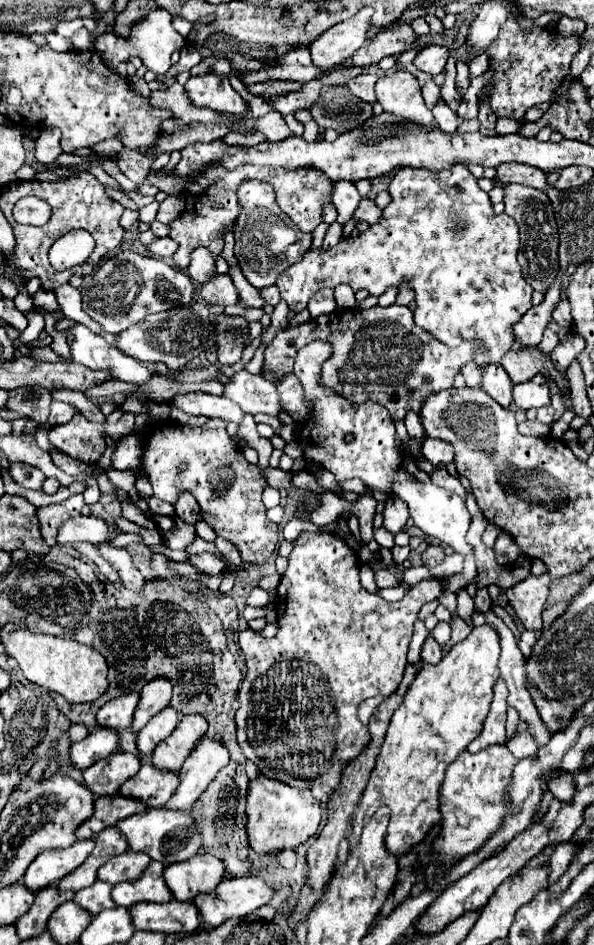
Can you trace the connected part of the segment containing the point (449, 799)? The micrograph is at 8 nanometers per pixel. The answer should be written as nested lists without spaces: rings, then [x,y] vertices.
[[[493,744],[487,746],[485,750],[477,752],[477,754],[469,754],[463,752],[447,770],[445,774],[445,782],[441,786],[441,814],[443,814],[443,826],[441,826],[441,834],[435,838],[433,842],[433,860],[437,866],[449,866],[453,862],[457,862],[461,856],[475,852],[477,848],[483,846],[483,842],[499,828],[505,808],[503,804],[503,792],[509,784],[511,772],[517,764],[517,758],[513,758],[513,754],[507,750],[507,746],[503,744]]]

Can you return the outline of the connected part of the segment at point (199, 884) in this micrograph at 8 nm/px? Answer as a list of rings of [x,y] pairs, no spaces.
[[[197,854],[191,860],[165,868],[165,882],[177,900],[193,900],[201,892],[213,892],[223,880],[225,864],[213,854]]]

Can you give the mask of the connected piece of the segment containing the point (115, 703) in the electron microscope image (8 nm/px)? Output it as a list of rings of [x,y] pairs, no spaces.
[[[131,692],[125,696],[119,696],[115,700],[109,700],[101,710],[97,712],[97,722],[107,728],[125,730],[133,722],[133,712],[139,702],[139,692]]]

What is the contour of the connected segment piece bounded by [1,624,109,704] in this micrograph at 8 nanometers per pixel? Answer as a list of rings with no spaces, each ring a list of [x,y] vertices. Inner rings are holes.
[[[7,624],[5,628],[1,628],[1,642],[7,648],[7,654],[19,662],[19,668],[23,670],[23,676],[27,680],[61,694],[71,704],[93,702],[109,686],[105,658],[97,650],[83,646],[71,638],[31,634],[27,628],[21,626],[11,630],[11,624]]]

